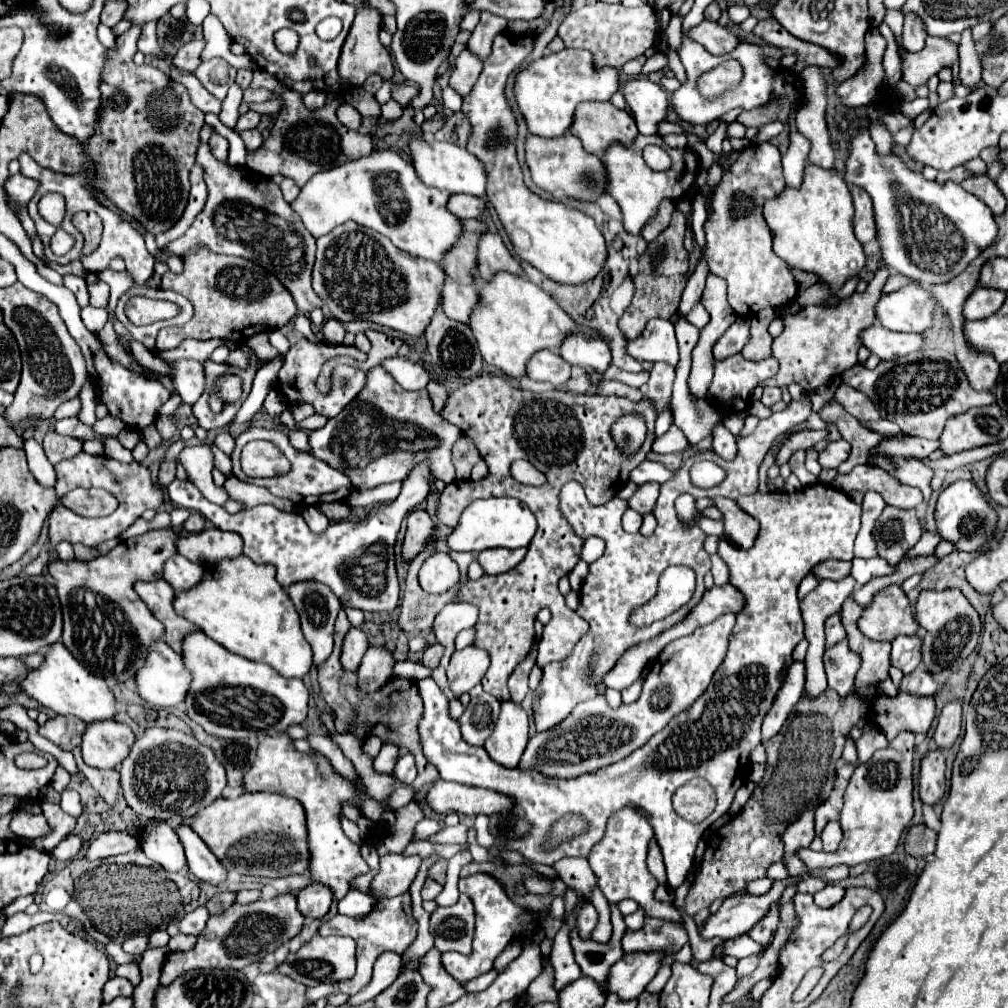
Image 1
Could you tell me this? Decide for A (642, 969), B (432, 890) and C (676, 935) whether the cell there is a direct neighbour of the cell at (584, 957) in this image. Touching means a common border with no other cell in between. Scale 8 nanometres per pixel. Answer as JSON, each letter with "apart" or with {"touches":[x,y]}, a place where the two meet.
{"A":{"touches":[611,967]},"B":"apart","C":{"touches":[621,943]}}

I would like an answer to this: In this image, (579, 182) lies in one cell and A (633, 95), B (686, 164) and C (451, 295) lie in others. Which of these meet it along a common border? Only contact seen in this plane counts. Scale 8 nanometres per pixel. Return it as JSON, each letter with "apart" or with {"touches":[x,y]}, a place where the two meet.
{"A":"apart","B":{"touches":[606,171]},"C":"apart"}

